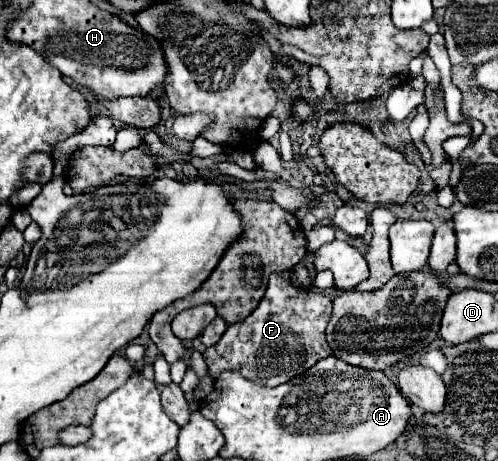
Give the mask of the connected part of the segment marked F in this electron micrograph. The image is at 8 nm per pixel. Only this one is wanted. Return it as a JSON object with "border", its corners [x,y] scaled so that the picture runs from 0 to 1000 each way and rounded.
{"border":[[[584,590],[548,594],[532,638],[536,642],[488,698],[464,703],[444,738],[408,768],[424,820],[440,820],[452,803],[476,803],[496,824],[532,837],[560,837],[665,768],[653,738],[653,711],[669,668],[661,642],[624,625],[592,625],[584,616]]]}

